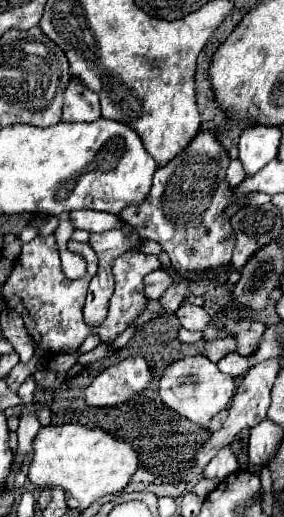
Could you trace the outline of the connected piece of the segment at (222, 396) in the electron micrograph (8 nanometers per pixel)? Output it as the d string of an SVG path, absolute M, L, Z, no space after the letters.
M204 355L184 357L166 367L159 385L159 395L164 404L192 423L206 427L208 421L222 409L226 409L232 401L236 383L232 377L220 373L220 369L206 359Z

